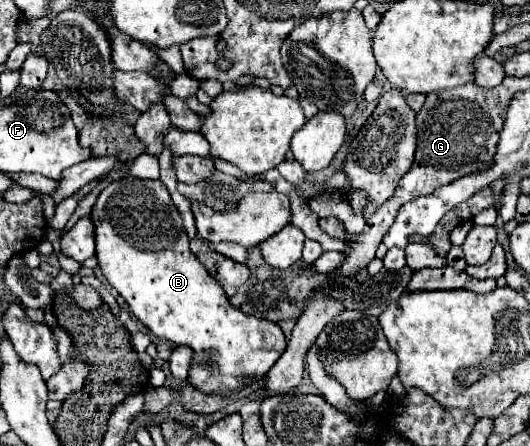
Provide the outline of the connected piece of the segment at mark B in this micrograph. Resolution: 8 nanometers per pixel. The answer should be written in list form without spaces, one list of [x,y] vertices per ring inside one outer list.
[[[119,179],[109,183],[97,197],[97,203],[93,205],[91,211],[91,221],[95,227],[95,257],[99,261],[101,273],[105,275],[105,279],[109,281],[109,285],[115,285],[115,291],[125,299],[125,303],[129,305],[129,309],[133,311],[133,315],[151,331],[155,333],[159,339],[167,339],[173,341],[175,345],[187,345],[193,349],[193,373],[189,373],[189,383],[197,385],[197,389],[205,391],[205,393],[225,393],[225,389],[241,389],[241,385],[245,385],[245,381],[253,381],[253,377],[263,377],[273,363],[277,361],[277,357],[281,357],[281,353],[285,351],[285,335],[281,331],[281,327],[273,321],[265,321],[265,319],[257,319],[257,317],[249,317],[245,313],[241,313],[239,309],[235,311],[233,305],[229,305],[229,299],[225,297],[225,291],[221,289],[221,285],[217,285],[217,281],[213,281],[213,277],[209,277],[209,273],[205,273],[203,265],[197,261],[197,257],[193,257],[191,249],[189,249],[189,237],[183,231],[183,221],[181,215],[177,211],[177,207],[173,205],[169,191],[165,189],[165,185],[161,185],[161,181],[149,181],[149,179]]]

